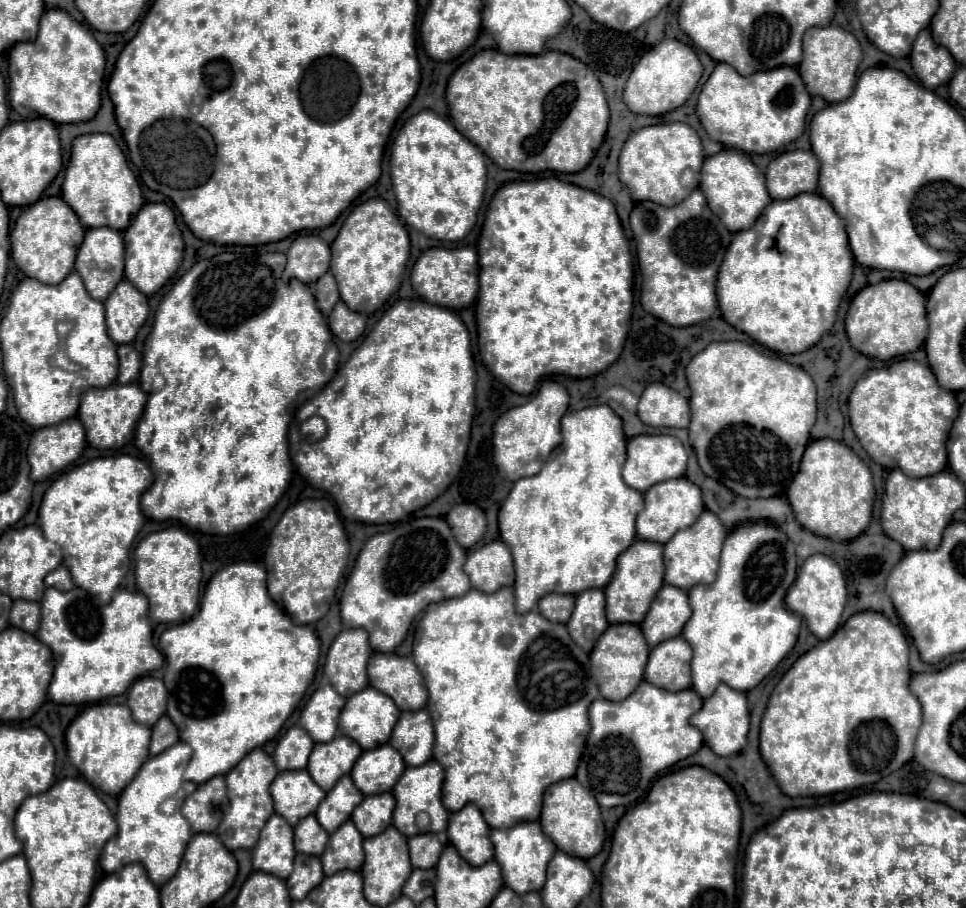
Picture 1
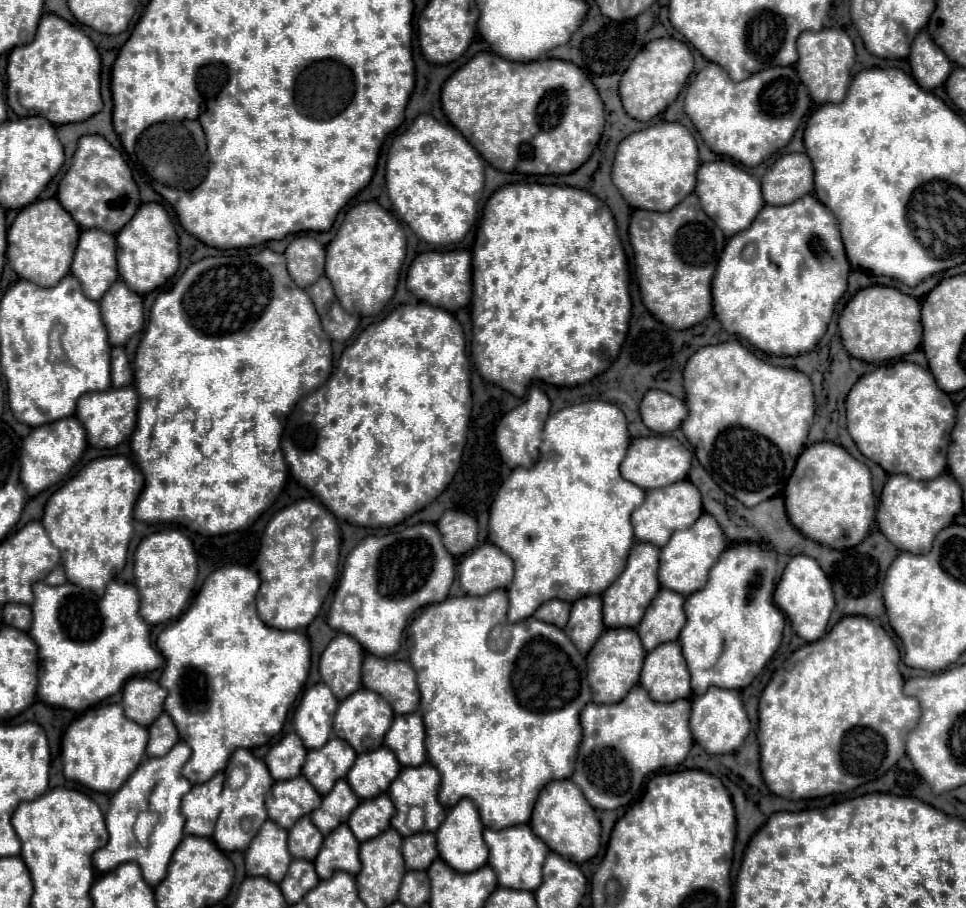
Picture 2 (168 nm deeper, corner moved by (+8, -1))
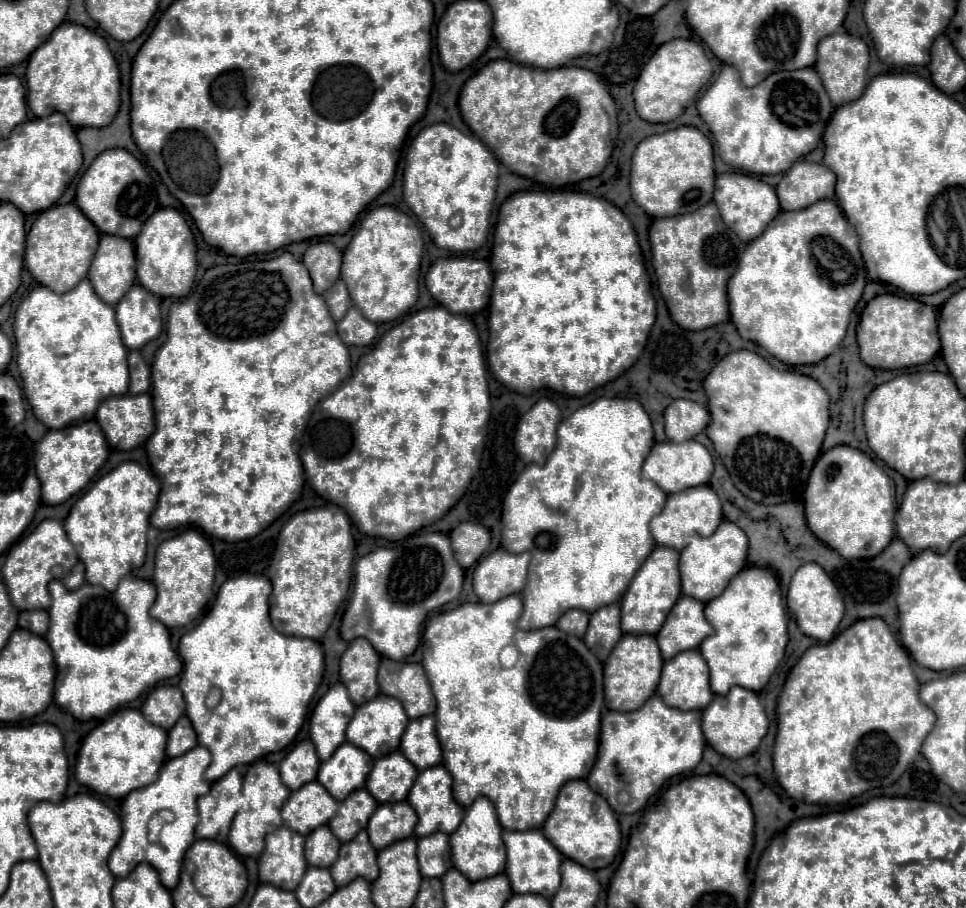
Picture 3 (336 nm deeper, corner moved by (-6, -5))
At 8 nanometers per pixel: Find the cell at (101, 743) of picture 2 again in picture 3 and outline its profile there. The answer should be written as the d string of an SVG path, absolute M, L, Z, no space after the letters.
M126 708L118 710L98 724L90 734L87 734L82 741L82 748L78 754L78 764L76 764L76 778L80 784L96 790L98 794L110 796L110 798L124 798L132 790L140 786L148 786L148 782L156 782L160 766L166 760L166 738L168 732L152 722L148 722L138 710Z

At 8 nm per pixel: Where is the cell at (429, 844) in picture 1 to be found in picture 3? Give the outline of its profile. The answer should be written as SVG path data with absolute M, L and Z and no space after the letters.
M430 834L418 840L418 864L422 876L440 878L452 866L448 834Z

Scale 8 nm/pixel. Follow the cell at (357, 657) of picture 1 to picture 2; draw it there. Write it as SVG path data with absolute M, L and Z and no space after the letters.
M338 634L322 652L320 676L338 700L350 696L354 690L360 688L362 660L362 646L358 646L356 638L348 634Z

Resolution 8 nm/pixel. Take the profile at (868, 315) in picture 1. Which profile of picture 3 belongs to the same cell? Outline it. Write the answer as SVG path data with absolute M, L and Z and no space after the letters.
M892 294L872 298L861 314L858 324L860 358L870 368L898 370L930 362L940 352L940 336L936 326L936 310L914 298Z

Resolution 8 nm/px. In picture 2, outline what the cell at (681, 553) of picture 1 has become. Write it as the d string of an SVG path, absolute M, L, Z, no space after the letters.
M702 514L694 526L686 530L678 530L672 534L668 544L660 550L660 563L658 580L660 588L674 590L682 596L692 594L694 590L700 590L706 584L710 566L718 560L718 554L726 548L726 538L722 534L722 528L710 514Z

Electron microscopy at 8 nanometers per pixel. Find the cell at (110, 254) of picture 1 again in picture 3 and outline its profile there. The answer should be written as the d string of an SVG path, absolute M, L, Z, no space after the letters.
M104 234L92 260L88 278L96 294L116 306L118 300L132 288L136 278L136 254L132 240Z

